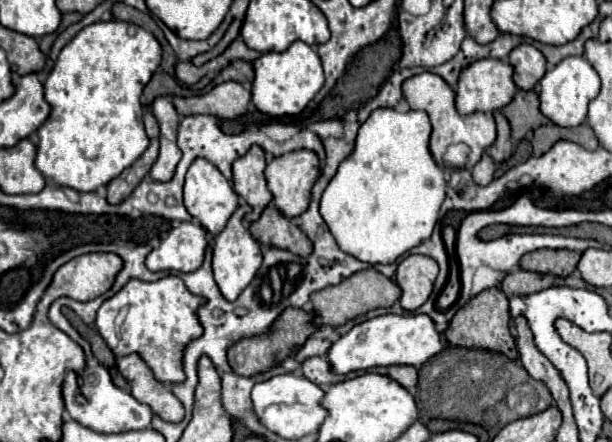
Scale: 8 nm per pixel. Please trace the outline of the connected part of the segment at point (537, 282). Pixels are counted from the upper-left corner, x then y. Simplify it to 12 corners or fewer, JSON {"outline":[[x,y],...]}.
{"outline":[[524,269],[500,283],[508,297],[530,295],[554,285],[590,287],[576,275],[554,277]]}

